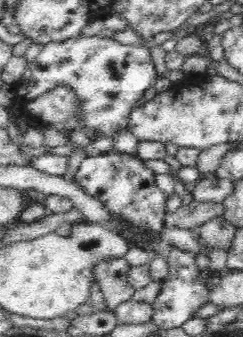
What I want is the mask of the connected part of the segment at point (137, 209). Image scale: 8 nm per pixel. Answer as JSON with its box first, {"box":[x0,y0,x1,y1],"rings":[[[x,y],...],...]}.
{"box":[74,150,168,248],"rings":[[[116,150],[92,152],[81,162],[74,180],[89,196],[101,202],[109,215],[118,219],[119,233],[127,239],[129,248],[153,248],[161,240],[168,196],[156,185],[154,172],[145,168],[137,155]]]}

